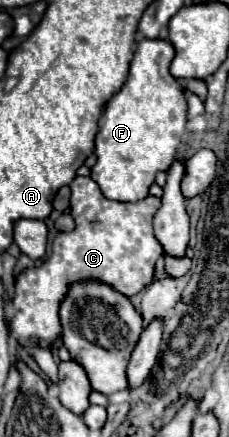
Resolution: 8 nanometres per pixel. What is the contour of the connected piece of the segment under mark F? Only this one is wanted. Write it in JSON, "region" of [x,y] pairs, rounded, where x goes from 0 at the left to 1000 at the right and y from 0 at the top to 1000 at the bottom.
{"region":[[[620,89],[568,140],[559,185],[463,236],[428,277],[419,378],[393,405],[498,460],[611,460],[646,446],[690,391],[725,391],[812,300],[812,217],[742,172],[760,108],[716,89]]]}

